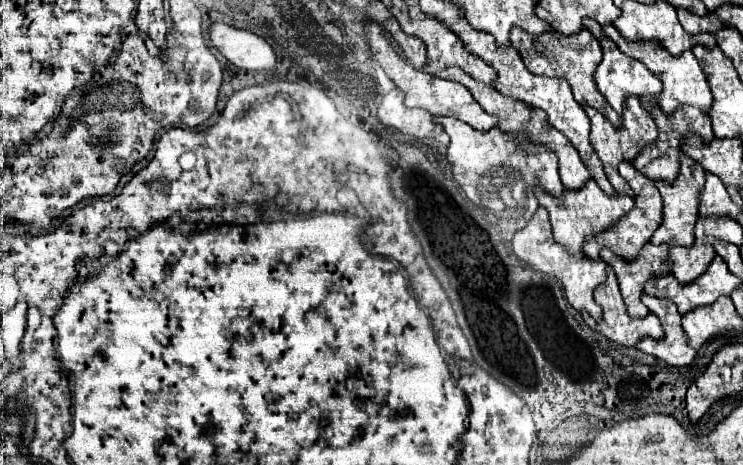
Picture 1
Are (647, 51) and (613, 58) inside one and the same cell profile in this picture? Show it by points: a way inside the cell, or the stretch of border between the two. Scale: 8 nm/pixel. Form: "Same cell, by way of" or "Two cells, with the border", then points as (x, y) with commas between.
Two cells, with the border (603, 27), (604, 34), (611, 38), (626, 56), (642, 62), (652, 74), (655, 74), (662, 81), (663, 90), (661, 96), (658, 96), (657, 105)

